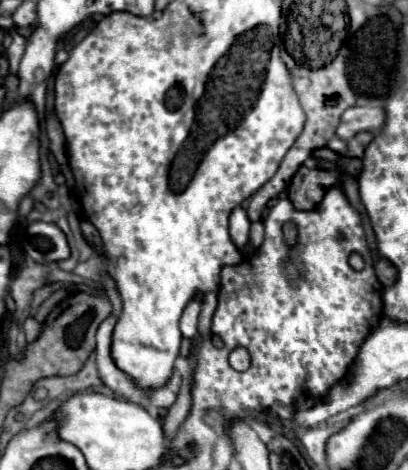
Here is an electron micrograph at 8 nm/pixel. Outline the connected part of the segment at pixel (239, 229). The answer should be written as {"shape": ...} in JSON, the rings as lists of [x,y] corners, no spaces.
{"shape":[[[234,207],[230,213],[230,237],[238,249],[242,249],[248,243],[248,229],[250,229],[250,219],[242,207]]]}

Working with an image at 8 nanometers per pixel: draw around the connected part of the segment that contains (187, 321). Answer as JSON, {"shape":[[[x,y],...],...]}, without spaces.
{"shape":[[[190,301],[180,319],[180,331],[184,337],[192,339],[198,333],[198,315],[200,315],[200,301]]]}

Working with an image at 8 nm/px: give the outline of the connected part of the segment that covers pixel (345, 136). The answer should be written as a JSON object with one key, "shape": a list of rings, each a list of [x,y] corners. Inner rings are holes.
{"shape":[[[350,107],[340,117],[336,137],[342,141],[350,141],[360,131],[380,131],[384,125],[384,117],[386,113],[382,107]]]}

